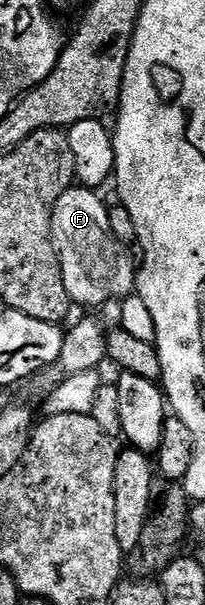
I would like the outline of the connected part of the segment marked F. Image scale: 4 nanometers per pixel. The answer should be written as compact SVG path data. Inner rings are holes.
M71 187L60 195L52 215L52 235L54 250L58 253L58 262L62 268L64 287L68 291L71 302L78 305L106 305L109 301L115 303L131 296L136 289L136 261L129 257L127 246L112 235L112 223L107 202L98 198L99 194L85 187Z

